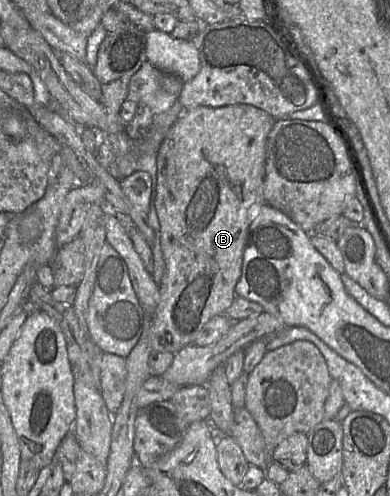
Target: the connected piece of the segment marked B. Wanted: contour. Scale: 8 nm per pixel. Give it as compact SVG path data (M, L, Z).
M235 104L222 107L198 106L183 111L168 129L156 156L156 184L153 193L155 207L160 224L160 245L165 260L165 273L159 285L159 302L151 317L148 330L148 346L152 352L177 353L183 347L194 343L203 326L214 316L225 314L235 298L235 286L241 275L243 251L247 241L251 221L264 203L262 199L265 176L265 148L270 130L276 119L267 112L247 104Z

